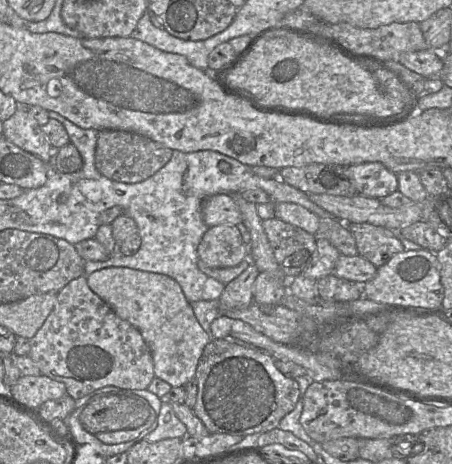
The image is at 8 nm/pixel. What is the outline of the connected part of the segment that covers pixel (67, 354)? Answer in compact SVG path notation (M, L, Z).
M87 277L70 281L58 293L52 312L37 333L29 340L28 356L40 369L40 373L65 384L67 394L74 400L82 398L106 386L123 389L147 389L155 377L151 352L140 332L121 319L87 284Z

